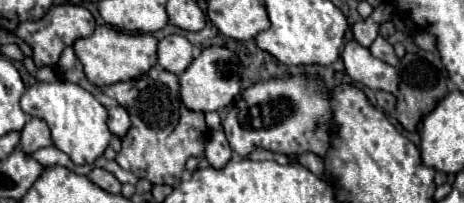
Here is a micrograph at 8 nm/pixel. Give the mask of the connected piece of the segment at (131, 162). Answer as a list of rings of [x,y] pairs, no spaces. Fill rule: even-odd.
[[[68,46],[62,52],[62,58],[58,62],[58,74],[60,78],[68,82],[80,84],[92,94],[110,96],[112,100],[116,100],[120,106],[128,110],[132,118],[132,130],[128,132],[128,138],[122,140],[122,150],[118,152],[116,162],[124,170],[130,170],[136,178],[146,178],[152,184],[176,186],[184,172],[186,160],[190,156],[204,156],[204,144],[208,136],[204,114],[192,112],[182,104],[178,76],[172,72],[166,72],[162,66],[154,66],[148,74],[144,74],[138,80],[118,82],[106,88],[96,88],[84,76],[80,60],[76,58],[74,50]]]

